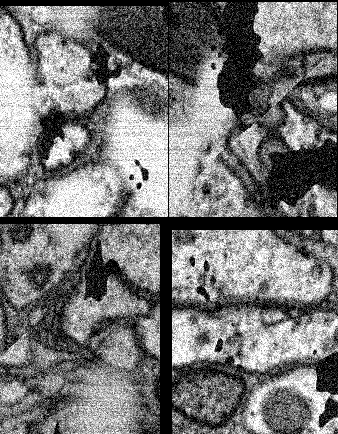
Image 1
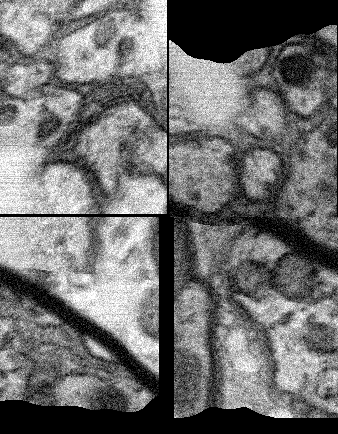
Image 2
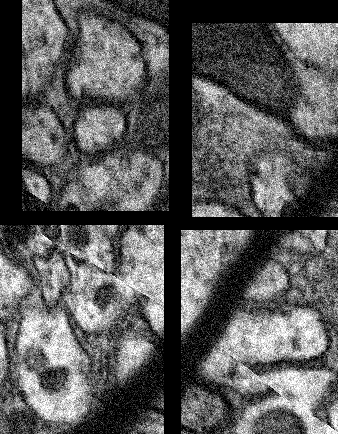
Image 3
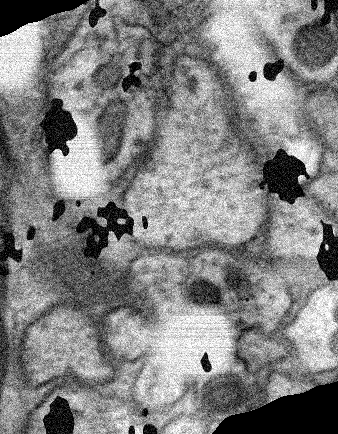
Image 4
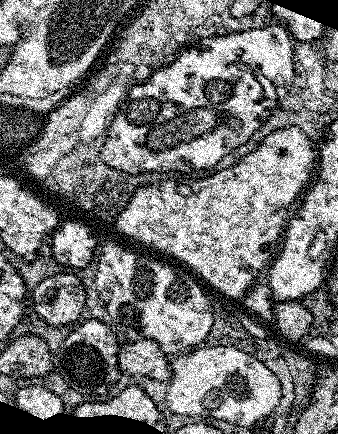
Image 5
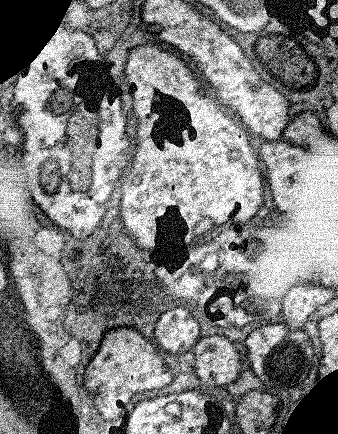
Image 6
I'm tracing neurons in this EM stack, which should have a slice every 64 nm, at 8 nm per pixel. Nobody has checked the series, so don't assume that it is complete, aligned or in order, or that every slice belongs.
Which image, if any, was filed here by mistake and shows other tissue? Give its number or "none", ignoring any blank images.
none

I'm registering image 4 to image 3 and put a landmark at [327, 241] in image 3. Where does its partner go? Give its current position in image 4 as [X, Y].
[133, 24]

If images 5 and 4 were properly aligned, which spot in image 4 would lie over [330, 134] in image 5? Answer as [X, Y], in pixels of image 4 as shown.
[213, 41]

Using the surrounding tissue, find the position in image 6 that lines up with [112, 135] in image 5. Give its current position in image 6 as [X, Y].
[59, 222]

